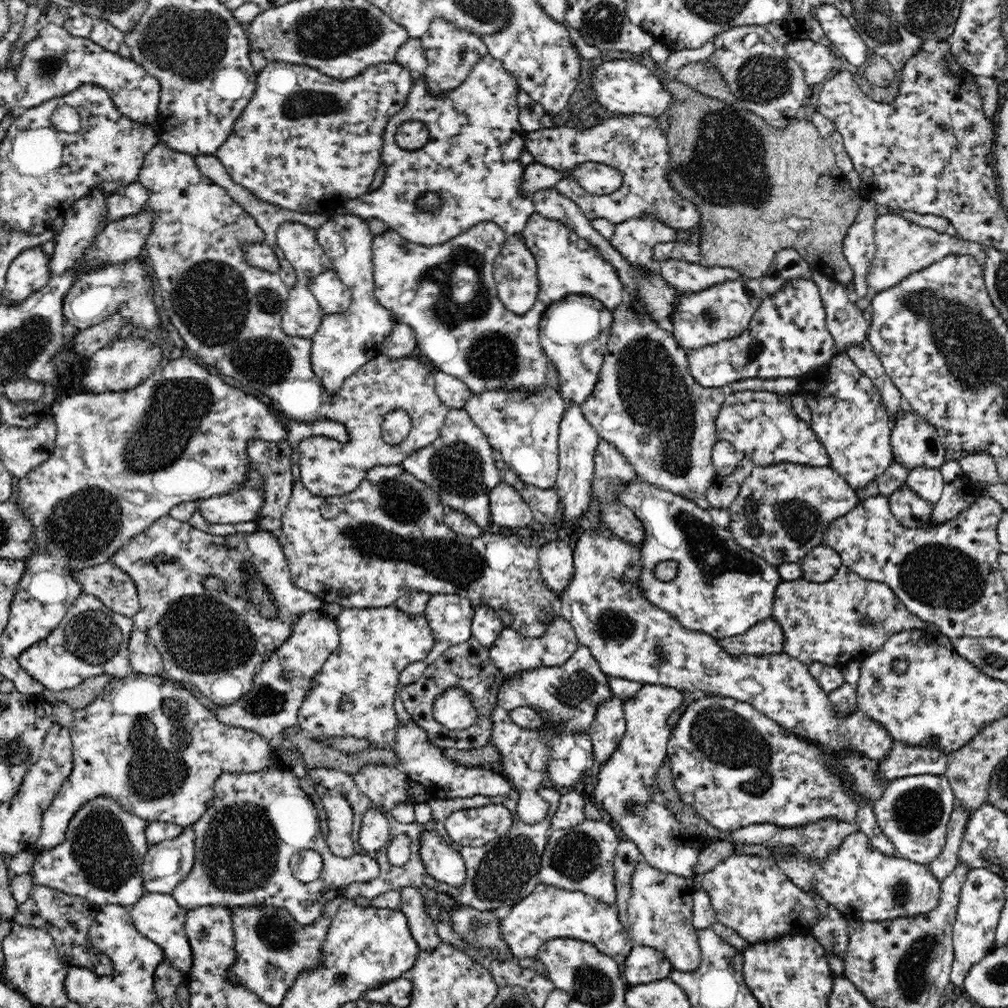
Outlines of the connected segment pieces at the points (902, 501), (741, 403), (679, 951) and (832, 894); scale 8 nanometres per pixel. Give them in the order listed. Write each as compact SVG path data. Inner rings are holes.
M907 484L889 494L889 503L904 527L920 527L931 522L933 504L920 498Z
M744 391L735 392L728 396L722 404L716 416L716 431L719 440L730 442L740 457L750 457L754 461L754 466L770 466L780 463L794 463L808 466L828 466L830 464L829 454L824 446L818 441L818 436L810 428L805 420L800 420L793 411L790 404L790 395L797 394L791 391L784 394L776 392Z
M643 861L637 864L631 878L627 912L632 943L663 952L672 968L680 972L696 970L701 963L701 948L696 928L692 925L695 892L693 878L656 870Z
M862 831L848 834L827 859L808 859L771 850L784 874L804 892L817 892L845 918L872 923L924 916L938 904L941 882L926 864L890 857L876 851Z

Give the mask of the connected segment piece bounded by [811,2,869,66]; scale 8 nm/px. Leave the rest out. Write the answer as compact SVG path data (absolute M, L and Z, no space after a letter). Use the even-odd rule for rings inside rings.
M824 2L823 5L812 9L813 16L822 25L824 32L834 48L842 52L850 64L860 66L867 61L869 48L864 39L858 34L849 20L831 4Z

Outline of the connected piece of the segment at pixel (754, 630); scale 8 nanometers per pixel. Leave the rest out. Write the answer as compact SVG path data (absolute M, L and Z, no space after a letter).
M768 617L753 624L744 634L720 639L719 643L731 655L775 655L783 652L784 631Z

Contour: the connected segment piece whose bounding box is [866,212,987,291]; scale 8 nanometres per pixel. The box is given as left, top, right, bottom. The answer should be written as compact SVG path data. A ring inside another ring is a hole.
M880 213L873 227L876 252L870 263L870 268L868 268L866 281L868 281L868 287L871 286L878 291L898 284L907 276L923 268L928 268L931 264L948 255L973 256L980 264L987 260L987 249L980 243L964 240L957 234L952 236L914 224L898 213Z

